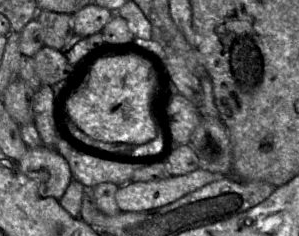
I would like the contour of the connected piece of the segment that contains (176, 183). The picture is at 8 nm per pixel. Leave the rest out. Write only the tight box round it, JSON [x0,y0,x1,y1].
[115,169,232,212]

